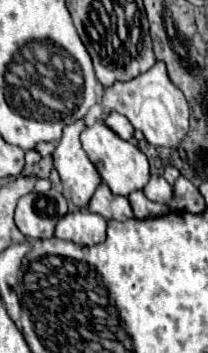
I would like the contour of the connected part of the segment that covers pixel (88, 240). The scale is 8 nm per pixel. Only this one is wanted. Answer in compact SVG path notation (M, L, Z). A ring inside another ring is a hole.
M77 211L77 213L67 213L63 219L59 219L55 227L55 237L73 241L75 245L93 247L103 243L105 229L107 221L101 215L89 211Z

